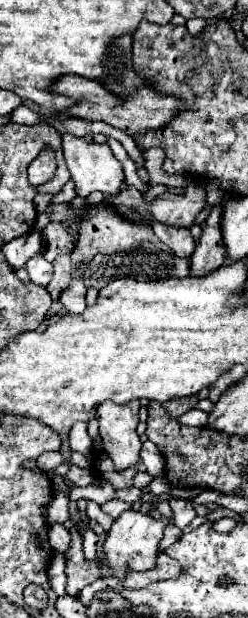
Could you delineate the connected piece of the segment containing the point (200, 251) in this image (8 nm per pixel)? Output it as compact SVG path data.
M215 204L207 220L201 224L203 236L197 242L197 248L191 256L193 276L207 276L213 270L217 270L225 260L225 246L221 238L221 216L223 216L223 206Z

